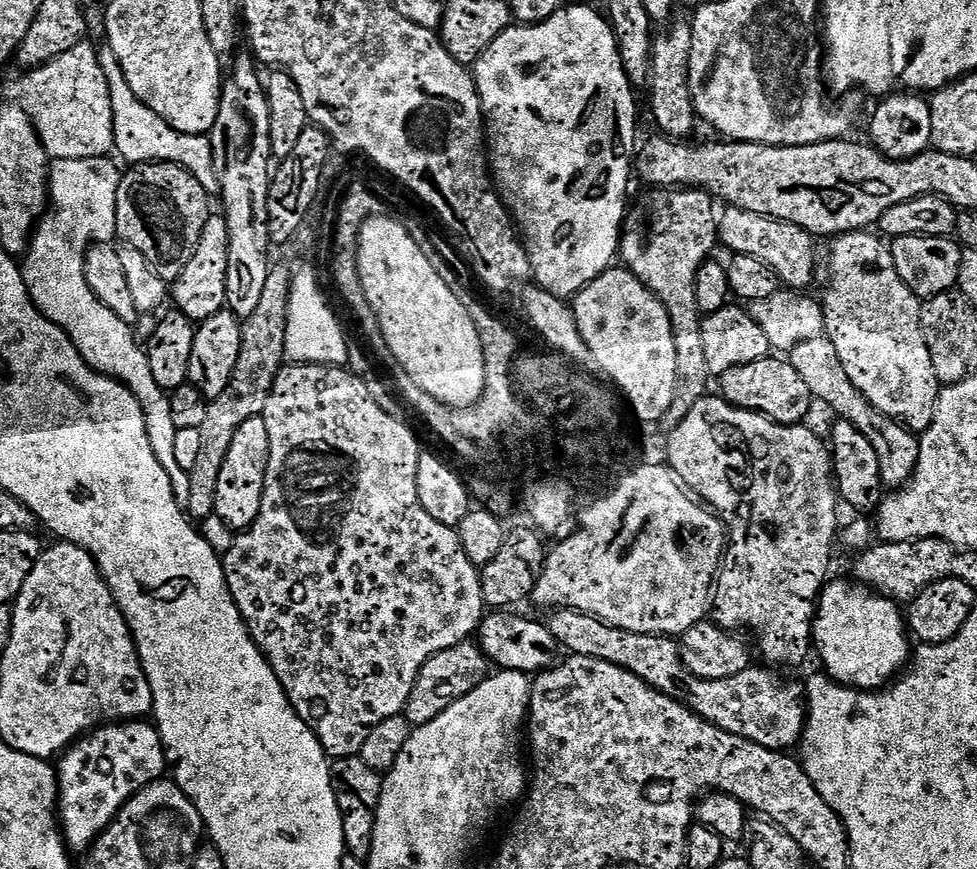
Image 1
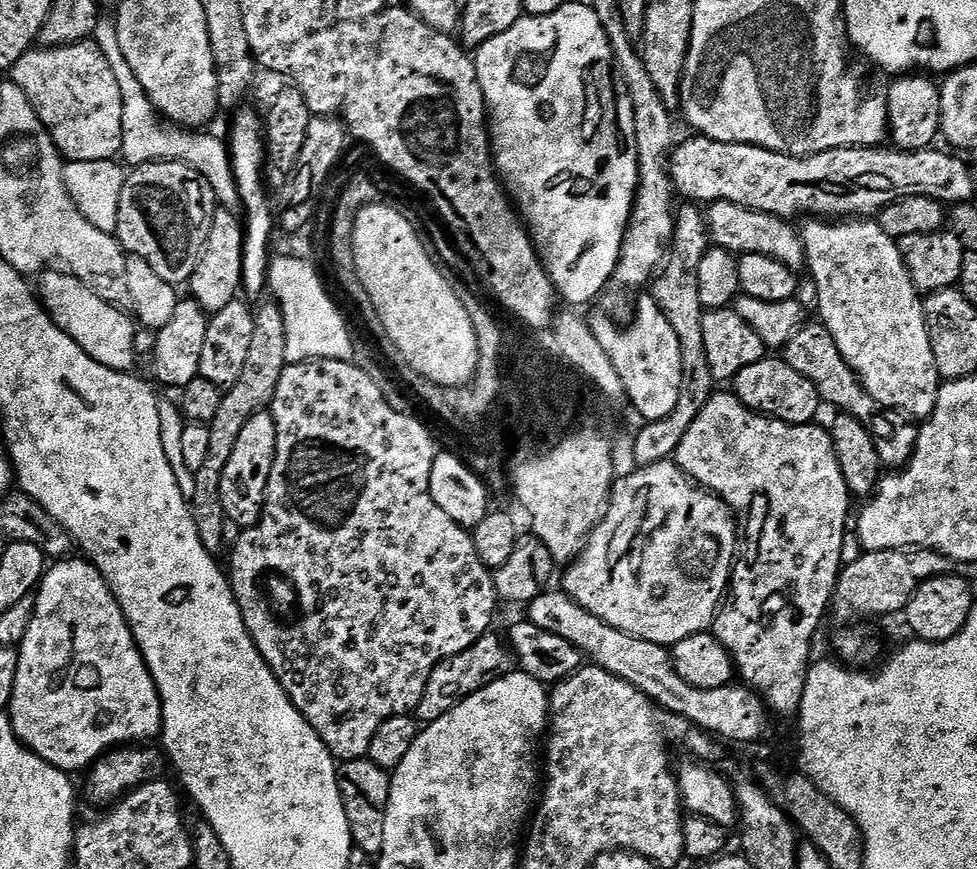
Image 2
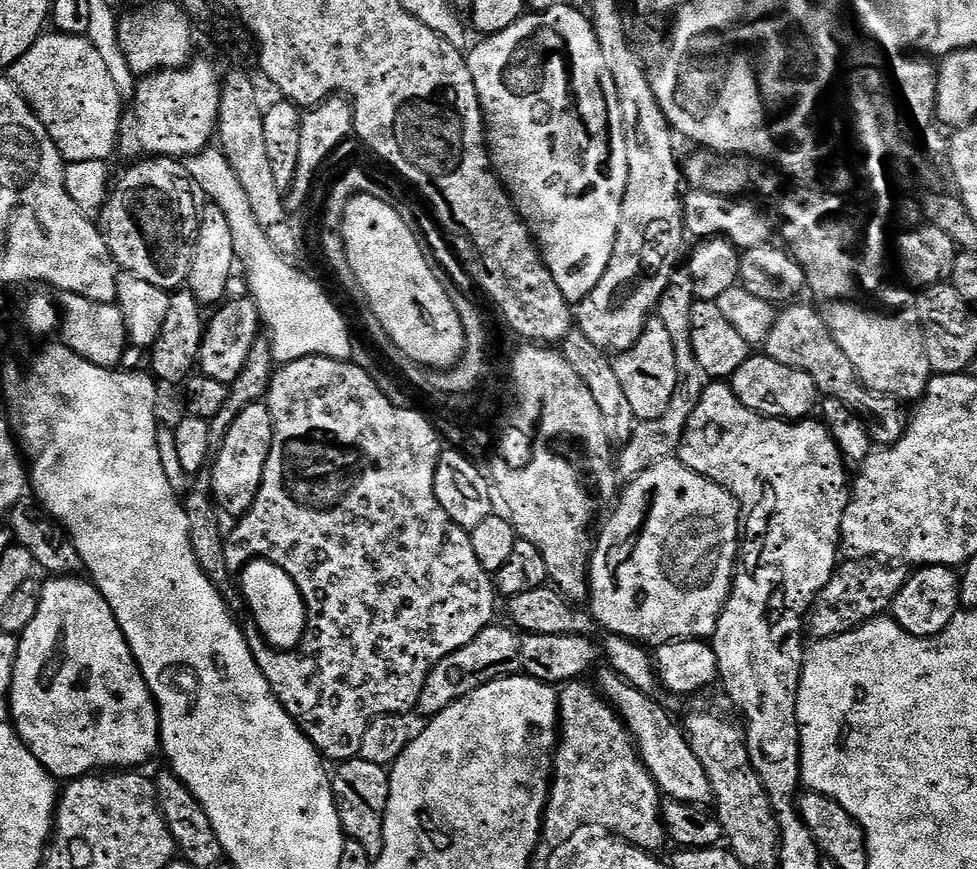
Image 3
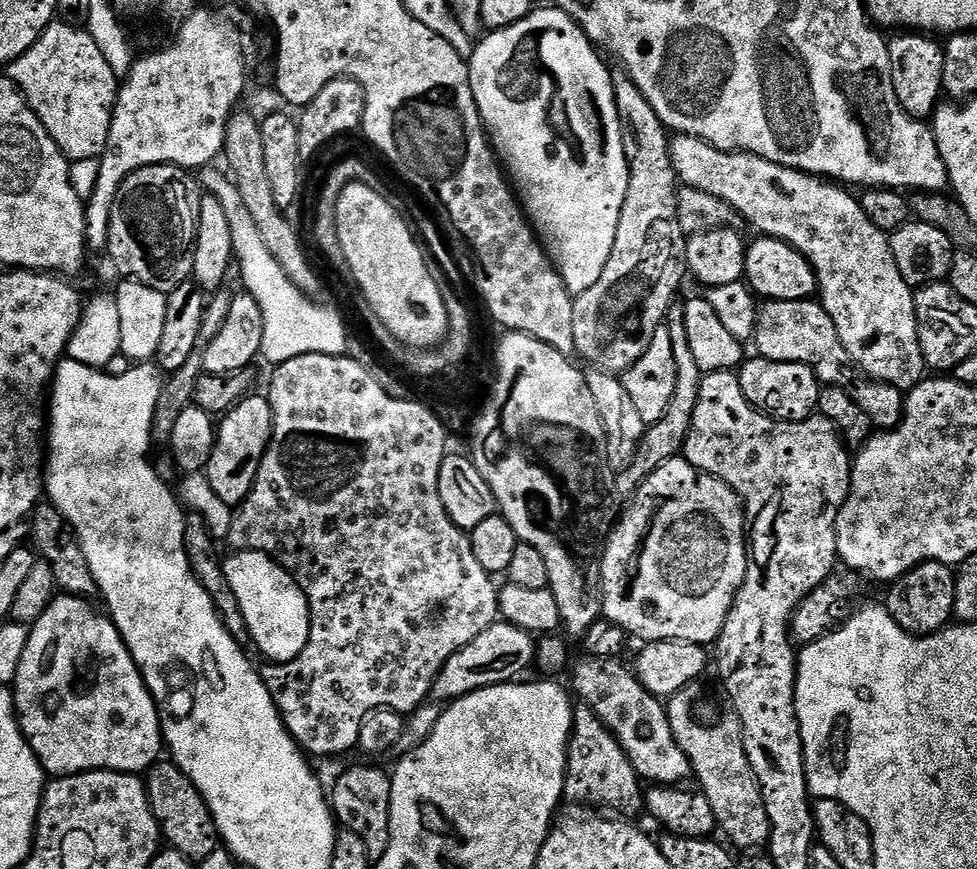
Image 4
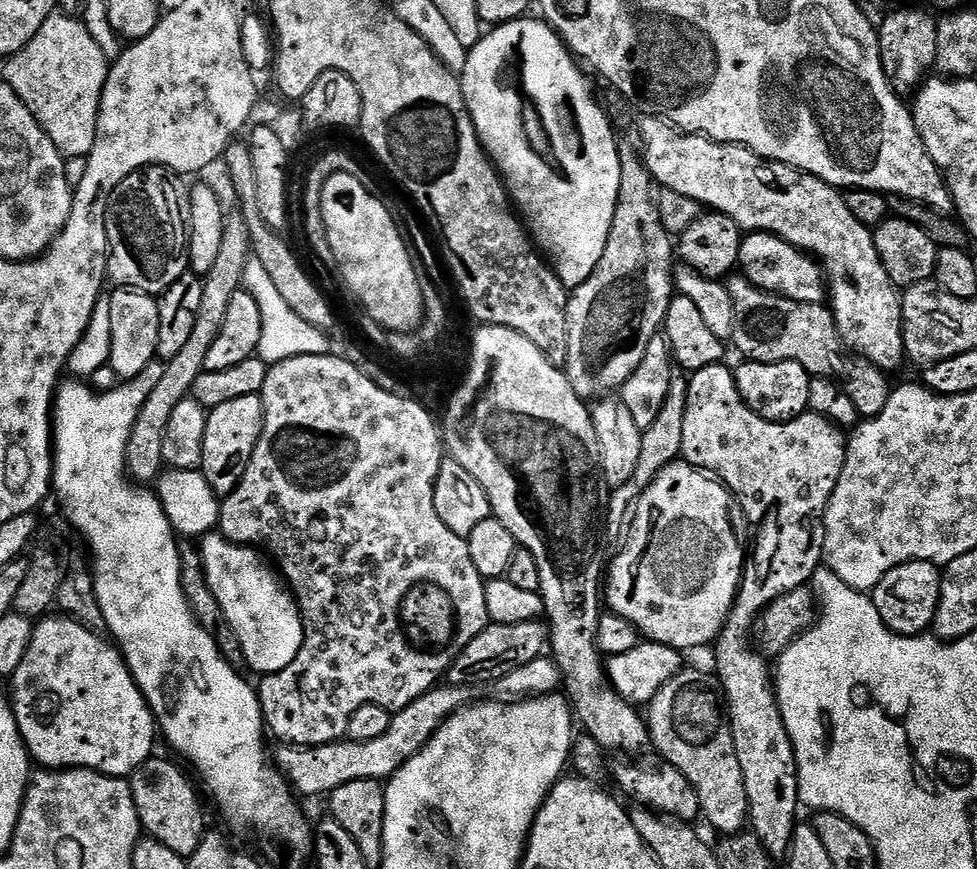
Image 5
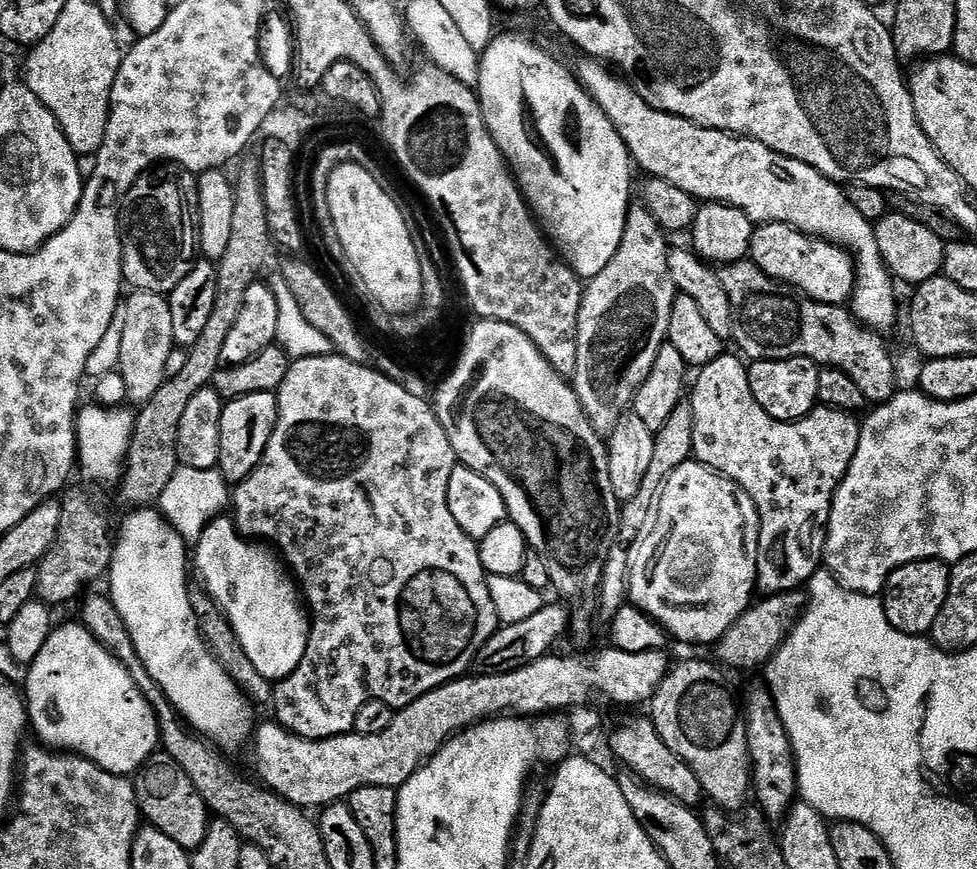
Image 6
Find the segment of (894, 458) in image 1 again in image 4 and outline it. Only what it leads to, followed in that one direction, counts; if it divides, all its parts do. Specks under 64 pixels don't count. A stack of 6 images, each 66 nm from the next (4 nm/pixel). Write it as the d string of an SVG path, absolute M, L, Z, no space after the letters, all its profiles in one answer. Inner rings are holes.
M815 299L767 301L756 317L755 344L760 351L757 353L763 359L787 364L807 364L820 379L821 385L845 388L877 429L895 428L904 417L905 393L892 384L873 382L864 374L856 377L854 361L842 346L830 314L826 314L824 305Z

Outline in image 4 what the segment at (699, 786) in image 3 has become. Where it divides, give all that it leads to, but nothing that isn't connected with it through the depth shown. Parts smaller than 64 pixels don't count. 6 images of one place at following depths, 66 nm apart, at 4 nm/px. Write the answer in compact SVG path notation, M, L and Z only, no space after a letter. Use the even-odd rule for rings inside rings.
M591 654L581 657L570 668L571 691L577 697L580 695L584 699L581 701L615 734L641 781L648 782L648 779L652 779L651 783L656 786L683 785L687 781L684 779L692 776L692 763L690 758L686 758L682 746L678 746L674 732L670 730L667 707L657 697L651 696L636 679L635 671L628 669L627 672L619 664L619 659Z

